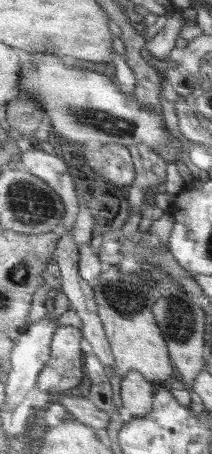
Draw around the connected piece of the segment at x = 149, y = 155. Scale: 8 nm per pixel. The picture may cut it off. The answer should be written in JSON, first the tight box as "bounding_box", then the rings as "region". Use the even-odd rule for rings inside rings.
{"bounding_box":[126,145,166,211],"region":[[[149,145],[126,146],[129,149],[134,169],[135,180],[129,186],[129,204],[142,211],[145,200],[145,193],[151,186],[158,186],[165,183],[166,162]]]}

